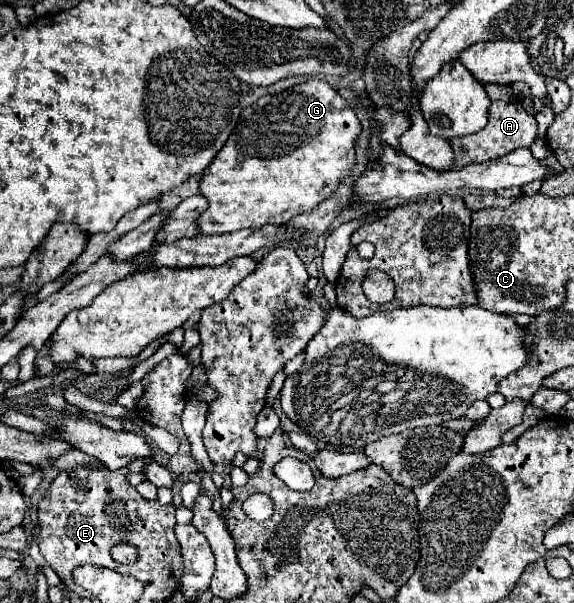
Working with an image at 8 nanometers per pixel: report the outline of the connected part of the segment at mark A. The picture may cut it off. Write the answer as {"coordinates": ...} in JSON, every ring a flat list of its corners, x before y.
{"coordinates":[[501,100,493,102,489,108,489,124,481,132,451,140,451,148,455,148,455,168,459,170,459,168,465,168,467,164,481,164,487,160,495,160,521,146,529,148,535,136,537,136,537,122,533,116,529,116,523,110,519,100,515,100,513,104,505,104]]}

